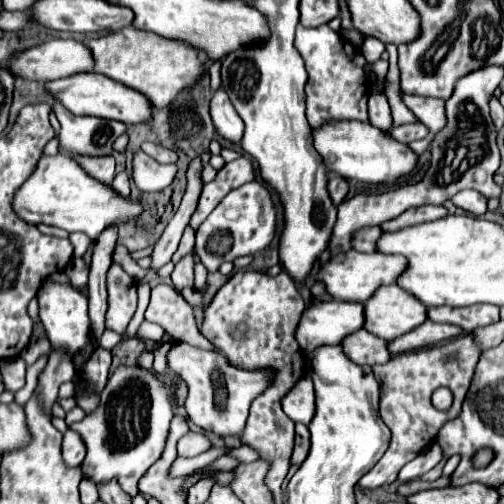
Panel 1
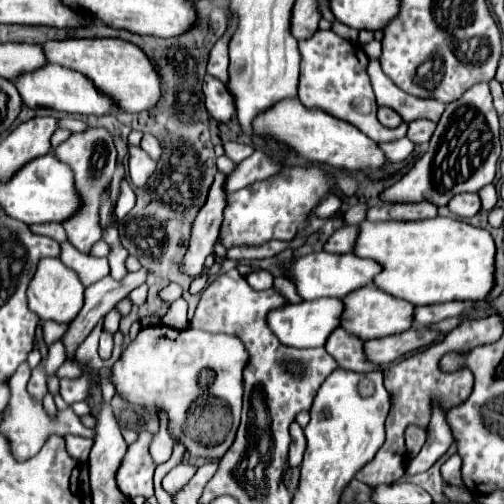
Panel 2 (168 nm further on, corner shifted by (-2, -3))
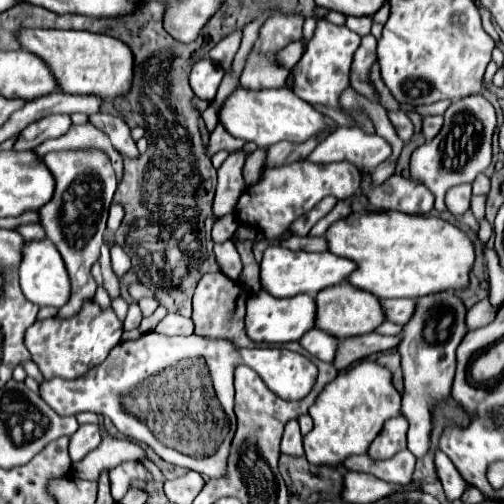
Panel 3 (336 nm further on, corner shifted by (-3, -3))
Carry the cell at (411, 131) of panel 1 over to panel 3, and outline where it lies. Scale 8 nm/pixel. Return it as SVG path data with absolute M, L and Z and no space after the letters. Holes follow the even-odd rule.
M423 117L423 123L421 123L421 133L427 141L431 141L437 131L441 129L441 123L443 123L443 117Z

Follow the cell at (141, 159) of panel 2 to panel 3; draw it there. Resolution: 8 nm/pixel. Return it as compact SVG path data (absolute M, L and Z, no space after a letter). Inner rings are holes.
M95 113L95 115L89 115L89 123L103 131L109 141L113 143L113 147L123 155L123 157L131 157L131 159L137 159L139 157L139 151L137 151L137 145L135 141L131 139L131 131L127 127L127 123L121 119L121 117L111 117L111 115L103 115L103 113Z

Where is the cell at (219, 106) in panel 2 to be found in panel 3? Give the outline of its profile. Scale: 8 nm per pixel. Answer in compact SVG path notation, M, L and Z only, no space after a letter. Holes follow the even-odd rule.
M201 59L197 67L193 67L193 75L189 75L189 83L199 99L211 103L217 95L223 75L225 71L219 65L215 65L211 59Z

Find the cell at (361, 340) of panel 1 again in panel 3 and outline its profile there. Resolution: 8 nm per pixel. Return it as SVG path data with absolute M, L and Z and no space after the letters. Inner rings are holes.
M313 329L309 331L309 335L305 335L305 339L301 339L301 345L315 357L333 363L335 355L337 355L337 347L339 347L339 339L329 335L327 331L321 329Z

